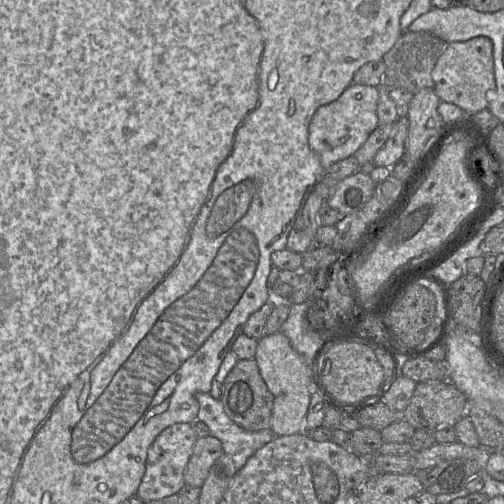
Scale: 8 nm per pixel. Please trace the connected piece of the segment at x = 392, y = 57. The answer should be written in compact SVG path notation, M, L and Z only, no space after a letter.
M403 32L394 46L382 58L386 70L382 85L377 87L402 88L412 94L424 88L433 89L432 70L447 46L446 41L429 32Z

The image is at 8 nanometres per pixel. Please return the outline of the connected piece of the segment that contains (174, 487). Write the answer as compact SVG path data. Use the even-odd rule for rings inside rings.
M176 423L164 429L148 449L145 474L136 496L146 503L178 494L186 485L184 471L197 439L198 436L189 423Z

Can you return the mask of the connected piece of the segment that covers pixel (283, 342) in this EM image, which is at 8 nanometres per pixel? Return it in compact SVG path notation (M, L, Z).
M281 332L266 335L258 340L254 359L260 374L274 397L269 429L276 436L304 432L304 420L313 392L321 391L320 379L314 374L303 357L292 347L290 340Z

